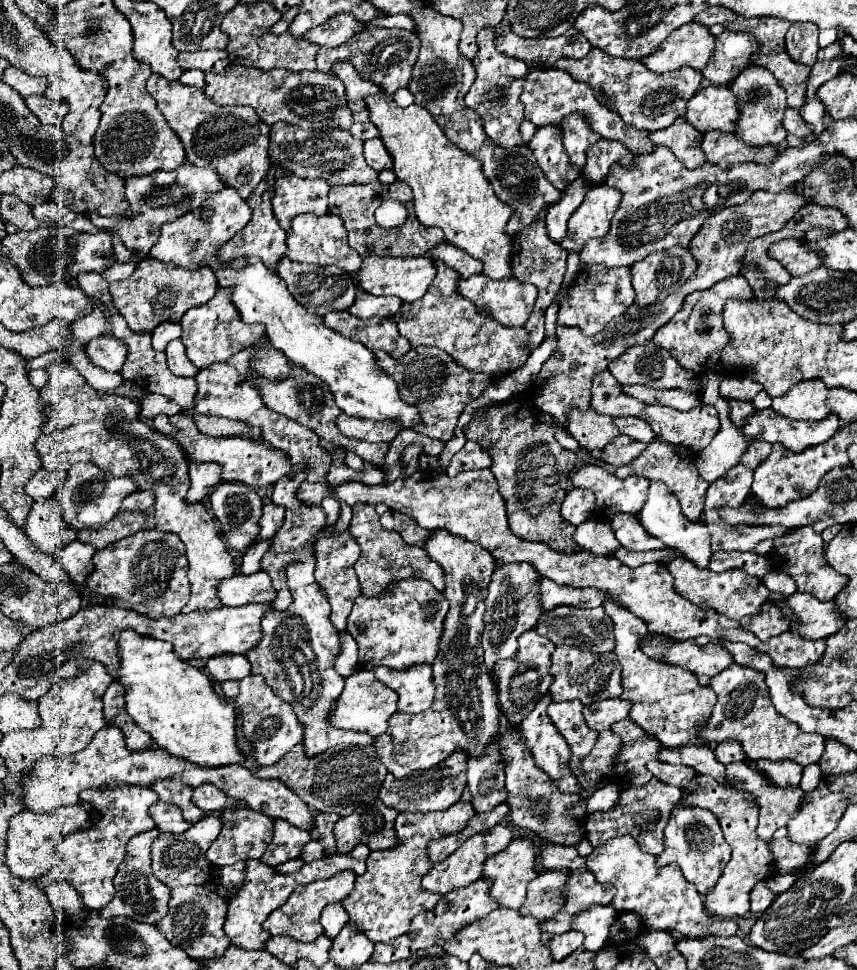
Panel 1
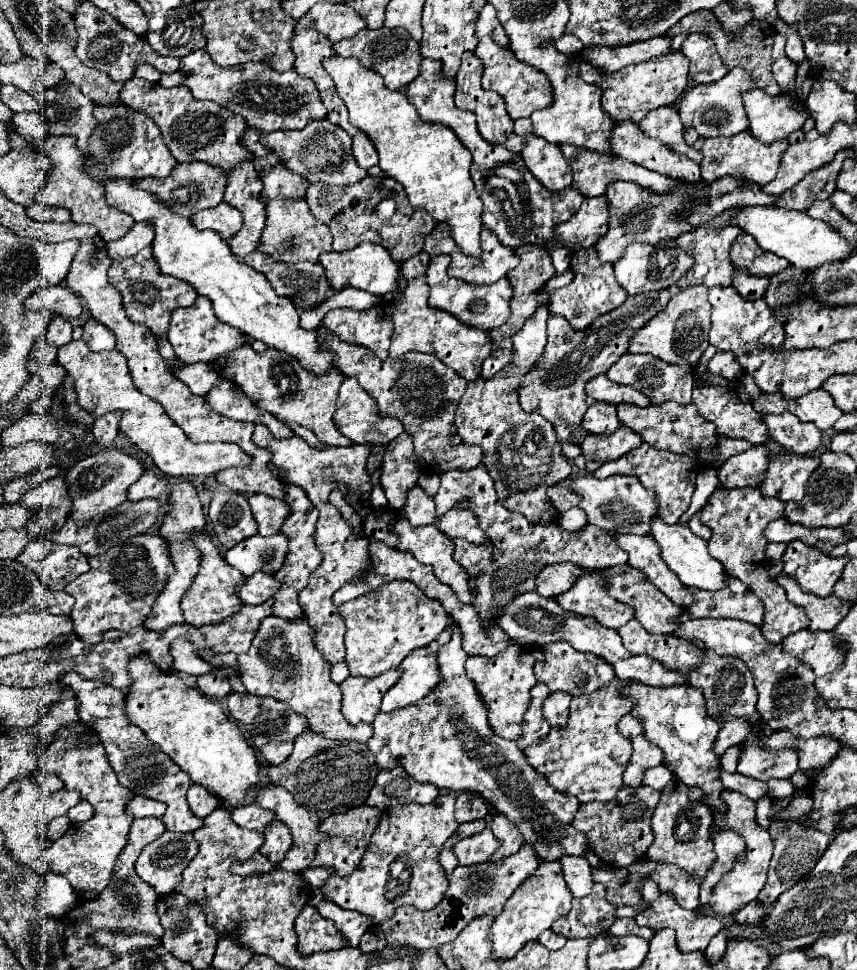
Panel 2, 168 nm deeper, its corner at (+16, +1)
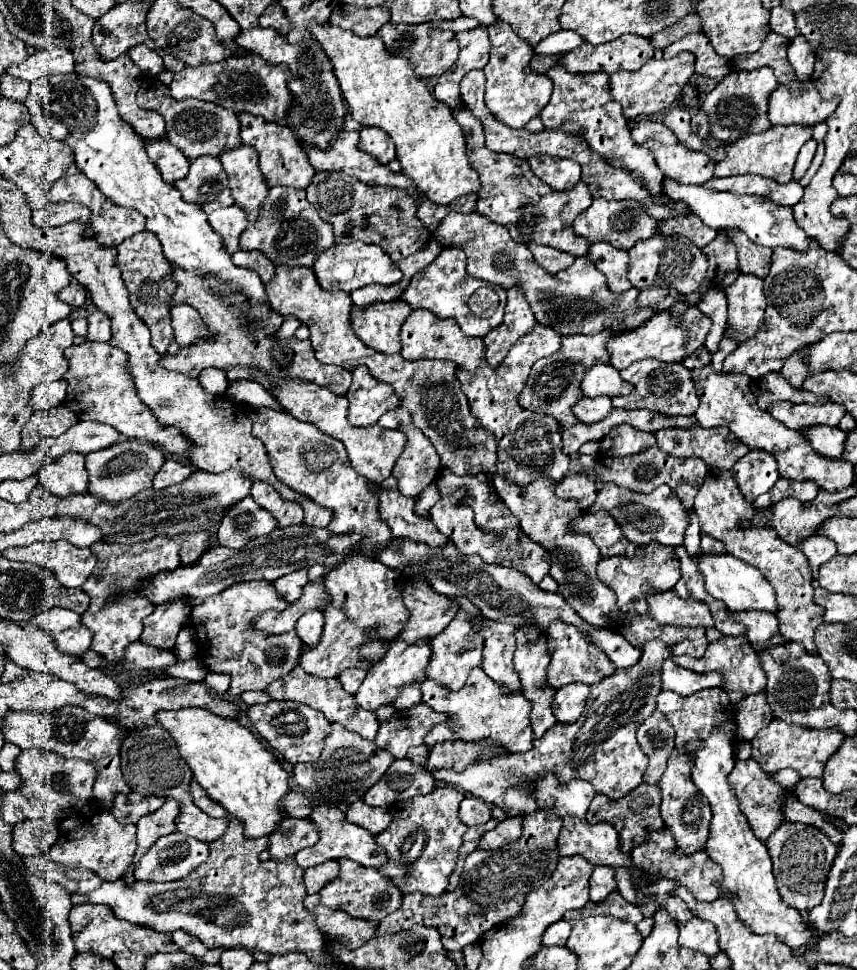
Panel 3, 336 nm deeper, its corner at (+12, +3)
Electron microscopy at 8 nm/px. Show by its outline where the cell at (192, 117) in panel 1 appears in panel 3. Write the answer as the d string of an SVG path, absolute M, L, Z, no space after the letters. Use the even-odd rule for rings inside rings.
M148 79L140 85L136 101L140 107L152 109L160 113L166 121L166 139L176 145L188 159L196 159L200 155L212 155L218 157L224 149L236 149L242 145L240 139L240 119L236 113L230 109L224 109L216 103L208 101L198 101L198 99L184 99L176 101L170 95L170 89L158 81L158 79Z

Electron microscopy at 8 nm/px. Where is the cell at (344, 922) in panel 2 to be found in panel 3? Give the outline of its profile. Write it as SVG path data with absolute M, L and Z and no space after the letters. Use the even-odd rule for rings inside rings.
M338 859L340 873L336 879L332 879L322 891L320 891L320 903L330 909L340 909L348 913L354 919L364 919L370 923L380 923L386 915L394 913L400 907L400 893L396 893L396 887L386 879L380 877L372 867L364 867L356 861Z

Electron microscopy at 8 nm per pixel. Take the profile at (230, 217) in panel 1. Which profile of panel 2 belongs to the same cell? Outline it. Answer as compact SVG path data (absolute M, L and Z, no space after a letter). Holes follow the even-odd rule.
M220 203L214 209L204 209L204 211L196 213L192 217L192 223L198 229L212 229L212 231L216 231L228 243L228 239L232 239L232 235L236 235L236 231L240 231L242 215L234 207L230 207L226 203Z

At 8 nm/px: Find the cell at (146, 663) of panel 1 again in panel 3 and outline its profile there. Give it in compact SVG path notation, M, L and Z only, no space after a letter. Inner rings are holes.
M202 707L158 711L156 721L176 741L182 759L192 769L200 787L244 823L246 837L264 837L276 829L278 821L284 819L280 801L288 791L288 773L250 729Z

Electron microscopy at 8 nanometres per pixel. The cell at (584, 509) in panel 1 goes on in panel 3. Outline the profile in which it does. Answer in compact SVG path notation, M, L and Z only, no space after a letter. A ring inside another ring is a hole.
M584 473L566 475L564 481L556 485L556 495L562 499L574 499L580 509L588 509L596 501L596 485Z

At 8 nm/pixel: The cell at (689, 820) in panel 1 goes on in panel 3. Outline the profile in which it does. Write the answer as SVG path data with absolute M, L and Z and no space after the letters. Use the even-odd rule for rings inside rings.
M674 751L672 757L668 759L668 767L662 775L662 779L658 781L658 787L662 791L662 807L660 807L660 815L664 821L664 827L672 833L674 841L676 841L676 855L692 855L700 849L704 849L706 839L708 839L708 827L710 827L710 805L708 799L696 789L692 777L692 759L688 757L688 753L680 753Z

